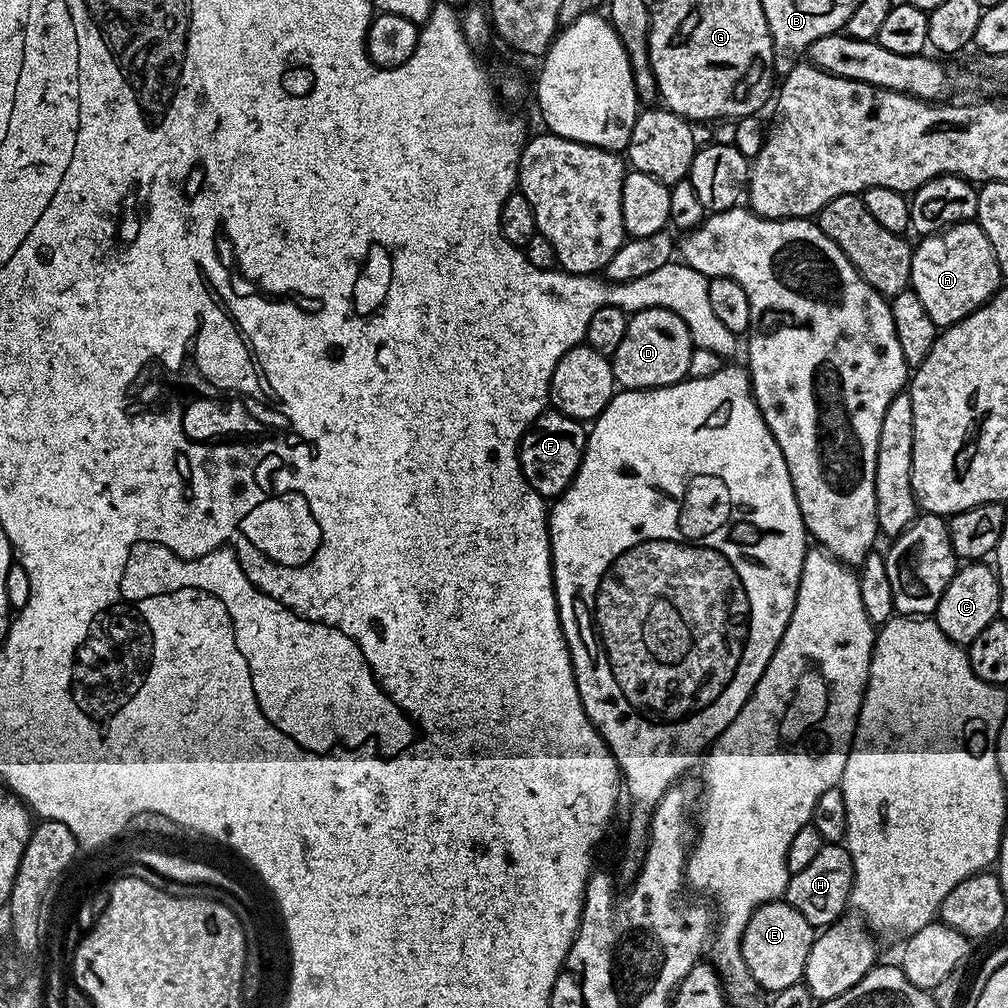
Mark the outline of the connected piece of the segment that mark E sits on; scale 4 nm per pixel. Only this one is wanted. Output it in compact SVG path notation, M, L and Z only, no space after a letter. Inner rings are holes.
M787 899L772 900L756 908L750 922L746 922L746 930L740 939L740 953L757 989L765 988L768 994L775 994L786 990L786 986L801 983L806 960L817 935L817 929L806 922L806 918L802 918L802 914L798 914L798 910L794 910Z

